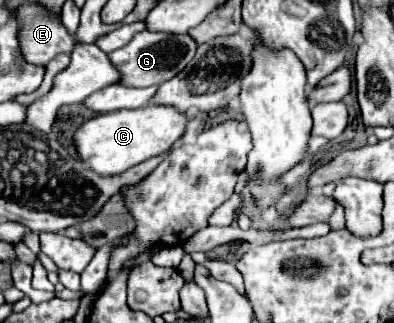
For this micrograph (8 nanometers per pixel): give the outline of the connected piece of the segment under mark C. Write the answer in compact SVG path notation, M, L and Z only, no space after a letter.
M148 104L134 110L116 110L98 114L80 124L80 128L74 132L72 144L76 148L78 160L84 162L90 170L100 176L114 176L152 156L168 152L180 142L186 130L186 122L188 118L170 106Z

